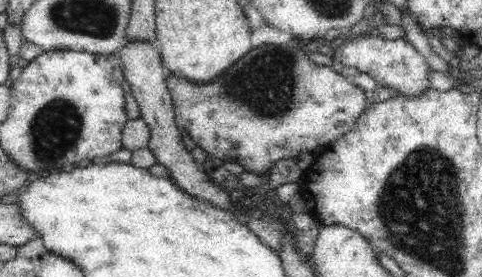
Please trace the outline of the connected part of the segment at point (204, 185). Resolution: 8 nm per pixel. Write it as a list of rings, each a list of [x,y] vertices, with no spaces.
[[[124,39],[120,47],[118,62],[122,68],[122,75],[130,86],[131,94],[139,105],[140,117],[150,126],[150,150],[154,151],[157,163],[170,171],[171,181],[182,188],[182,191],[193,195],[196,199],[209,201],[216,207],[230,209],[232,201],[230,196],[217,185],[204,172],[200,172],[192,155],[184,148],[182,136],[174,121],[174,104],[168,88],[166,87],[166,69],[162,63],[161,51],[155,39]]]

